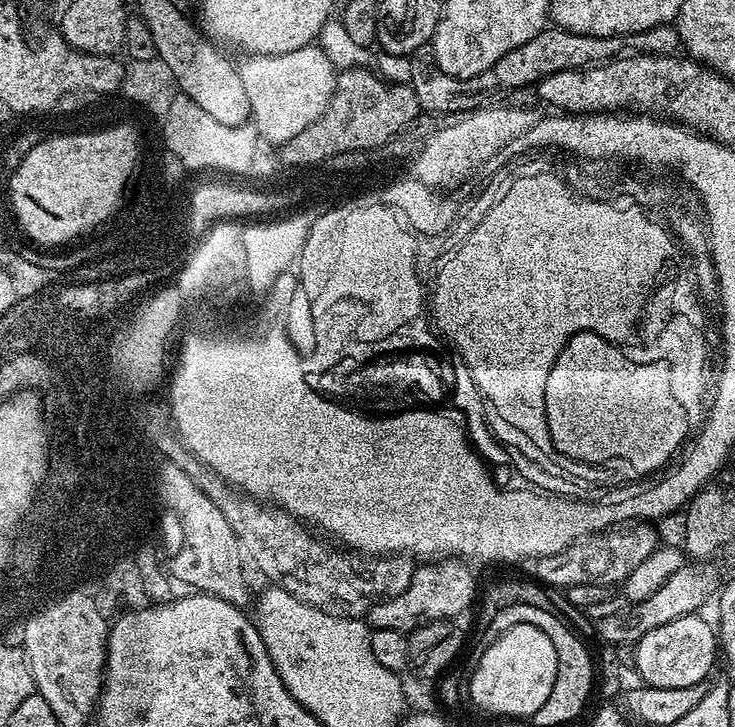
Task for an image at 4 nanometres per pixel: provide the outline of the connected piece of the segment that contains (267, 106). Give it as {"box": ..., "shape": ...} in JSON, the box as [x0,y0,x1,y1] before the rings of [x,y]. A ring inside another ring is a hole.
{"box":[239,46,338,146],"shape":[[[309,46],[290,50],[286,54],[248,54],[243,57],[244,61],[239,61],[240,77],[242,86],[246,86],[246,98],[250,98],[250,117],[257,133],[264,136],[275,146],[283,146],[294,138],[294,134],[302,134],[310,122],[314,122],[326,110],[326,106],[332,97],[332,91],[336,85],[338,75],[337,69],[319,46]]]}

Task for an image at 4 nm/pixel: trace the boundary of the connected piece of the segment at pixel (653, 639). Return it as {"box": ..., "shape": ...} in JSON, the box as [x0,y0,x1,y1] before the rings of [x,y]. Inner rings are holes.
{"box":[635,614,718,688],"shape":[[[693,614],[674,618],[674,622],[666,622],[666,626],[658,626],[654,630],[645,632],[635,641],[636,672],[641,676],[643,683],[649,688],[673,688],[674,686],[694,686],[705,683],[709,678],[708,671],[712,668],[716,656],[718,660],[718,632],[703,620],[703,615]]]}

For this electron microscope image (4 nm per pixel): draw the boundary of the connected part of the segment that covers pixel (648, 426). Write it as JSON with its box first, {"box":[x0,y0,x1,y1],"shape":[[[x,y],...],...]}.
{"box":[546,360,690,474],"shape":[[[631,360],[628,372],[616,372],[616,364],[604,364],[604,372],[592,372],[596,364],[584,364],[588,372],[584,372],[580,364],[572,364],[572,368],[568,368],[568,364],[552,367],[550,378],[546,378],[546,422],[550,426],[552,447],[561,457],[593,466],[607,460],[625,460],[631,471],[652,474],[663,469],[663,464],[675,454],[676,447],[684,439],[689,439],[690,412],[687,407],[684,409],[683,402],[672,389],[673,369],[664,372],[664,368],[660,368],[660,360],[654,362],[656,368],[636,368],[638,363],[639,360]]]}

